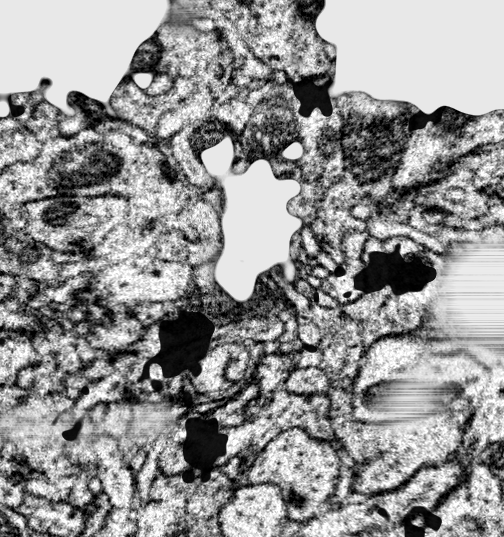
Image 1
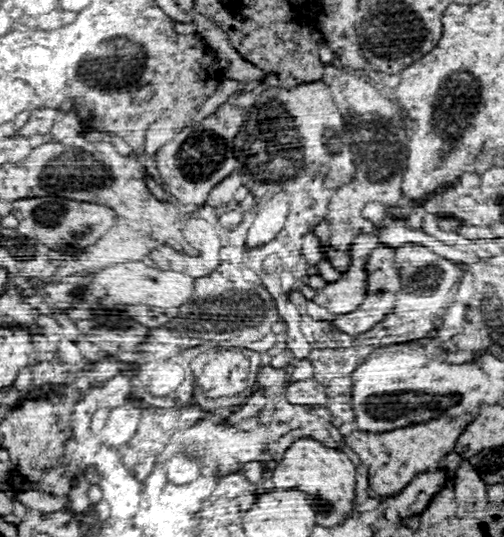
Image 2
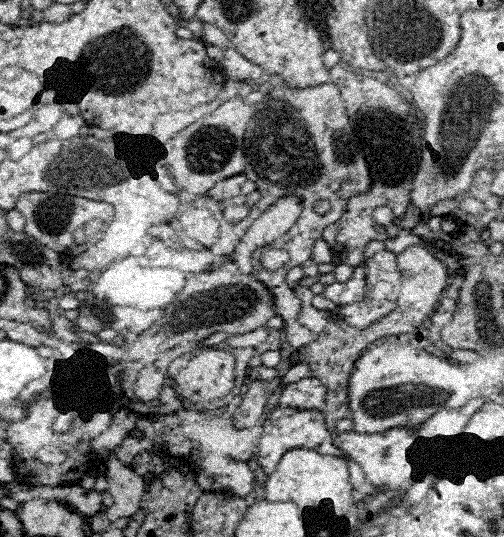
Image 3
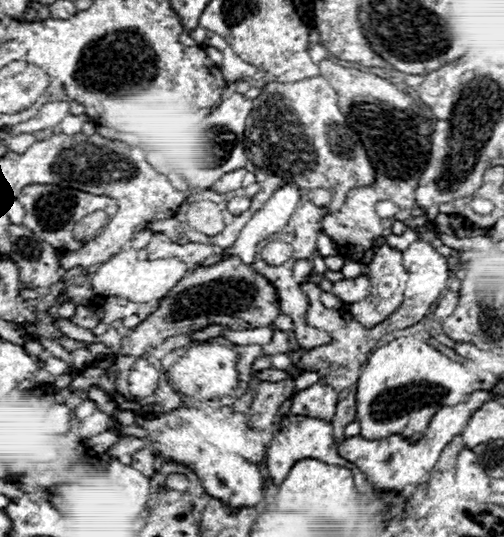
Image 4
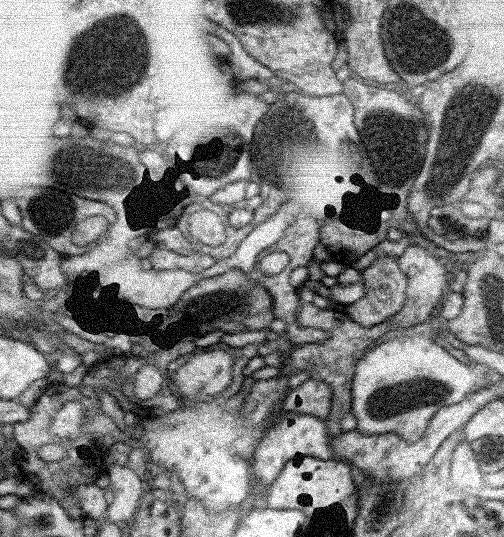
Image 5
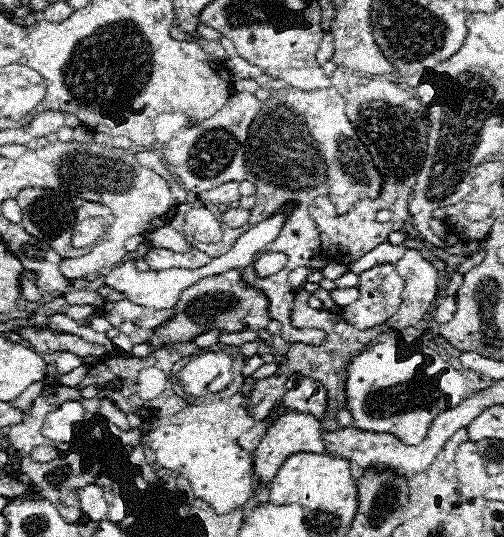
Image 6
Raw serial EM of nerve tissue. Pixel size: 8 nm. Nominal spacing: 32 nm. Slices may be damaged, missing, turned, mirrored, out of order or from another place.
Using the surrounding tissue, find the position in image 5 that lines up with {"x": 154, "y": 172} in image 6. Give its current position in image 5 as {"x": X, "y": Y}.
{"x": 158, "y": 172}

